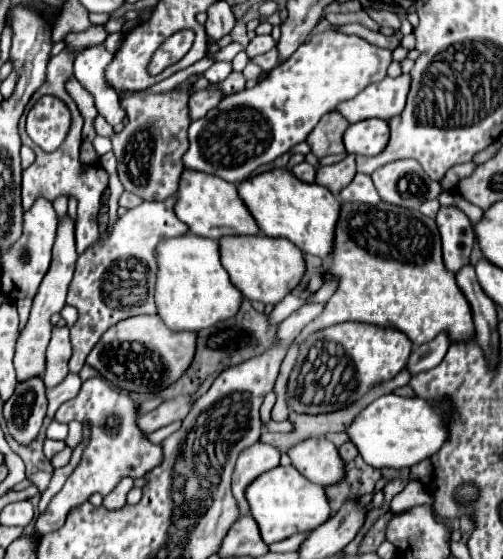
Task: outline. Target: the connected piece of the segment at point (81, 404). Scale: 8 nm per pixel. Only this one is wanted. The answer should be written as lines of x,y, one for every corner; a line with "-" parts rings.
98,377
84,381
80,393
74,399
62,403
58,407
54,419
60,423
68,423
72,419
90,421
92,435
90,435
90,443
84,449
84,455
82,455
78,467
72,471
72,475
64,483
62,491
56,493
50,501
48,509
38,515
38,519
34,523
34,533
38,539
42,539
46,533
60,529
66,521
68,511
74,505
88,501
88,497
92,493
108,495
118,485
118,481
122,477
126,477
126,475
132,479
144,477
144,473
148,473
150,469
154,469
162,461
162,447
146,441
142,431
138,431
134,427
136,403
130,399
130,395
126,391
110,387
108,383
104,383

